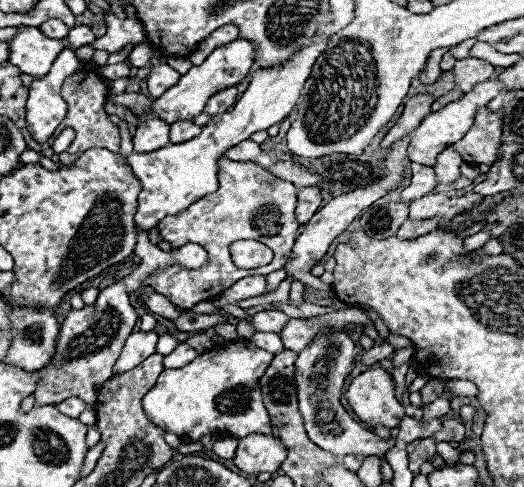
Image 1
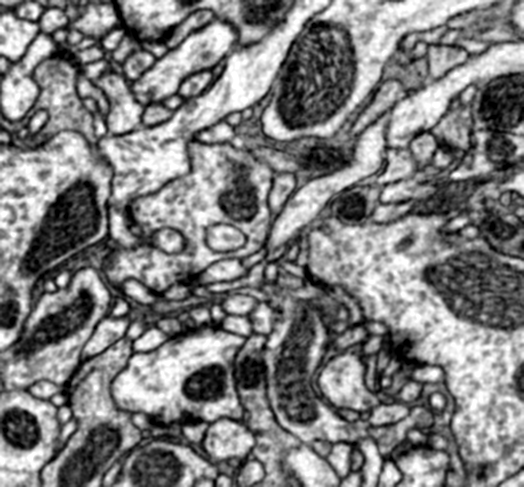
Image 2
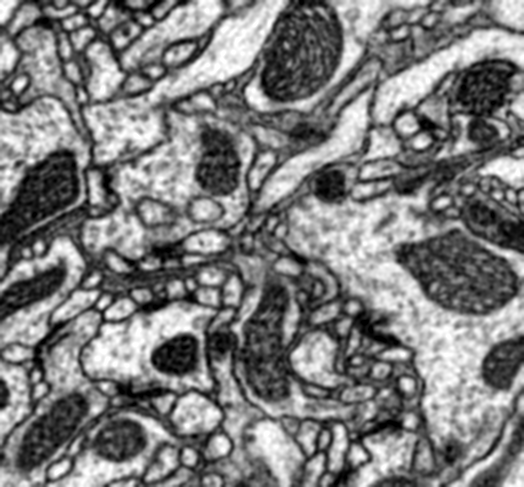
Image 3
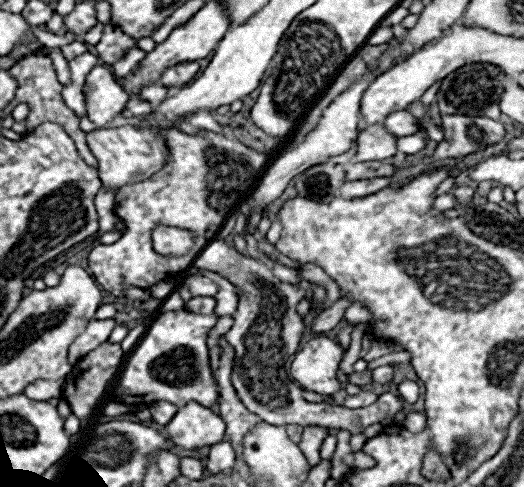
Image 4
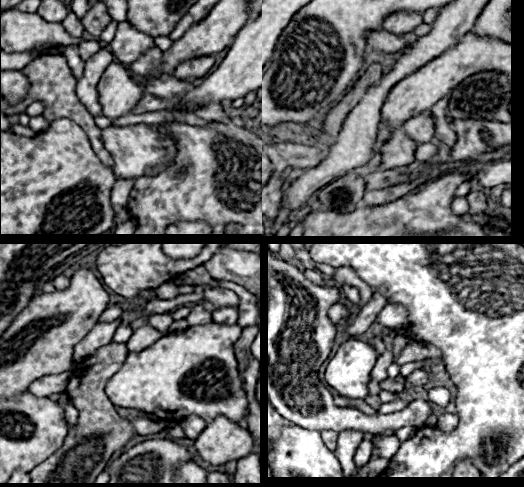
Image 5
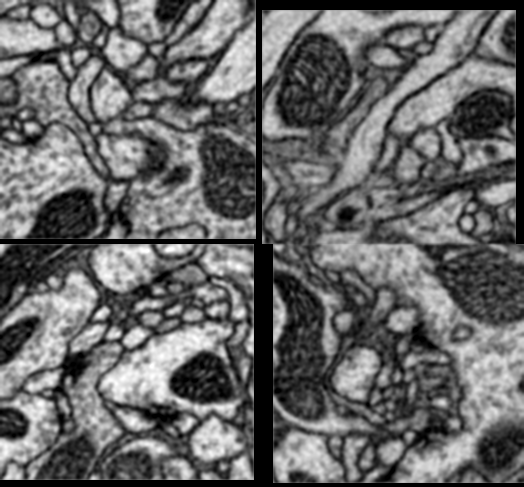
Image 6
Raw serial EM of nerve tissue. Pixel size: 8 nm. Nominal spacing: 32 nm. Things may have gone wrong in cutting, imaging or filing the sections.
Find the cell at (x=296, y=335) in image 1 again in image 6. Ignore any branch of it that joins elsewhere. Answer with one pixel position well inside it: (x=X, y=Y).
(x=239, y=312)

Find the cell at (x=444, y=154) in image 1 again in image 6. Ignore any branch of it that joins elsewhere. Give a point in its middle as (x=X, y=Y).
(x=429, y=143)

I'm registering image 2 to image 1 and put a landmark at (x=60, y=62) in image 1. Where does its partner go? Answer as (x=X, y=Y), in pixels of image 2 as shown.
(x=35, y=44)

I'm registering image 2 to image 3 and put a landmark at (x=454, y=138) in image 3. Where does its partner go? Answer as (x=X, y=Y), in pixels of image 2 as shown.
(x=473, y=155)

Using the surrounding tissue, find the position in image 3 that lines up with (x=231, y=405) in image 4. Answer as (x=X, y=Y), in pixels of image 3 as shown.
(x=230, y=396)

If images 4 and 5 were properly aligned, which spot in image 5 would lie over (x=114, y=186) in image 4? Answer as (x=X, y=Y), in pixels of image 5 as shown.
(x=128, y=182)

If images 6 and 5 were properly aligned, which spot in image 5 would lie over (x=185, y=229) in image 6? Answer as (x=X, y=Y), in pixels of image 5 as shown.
(x=192, y=224)

